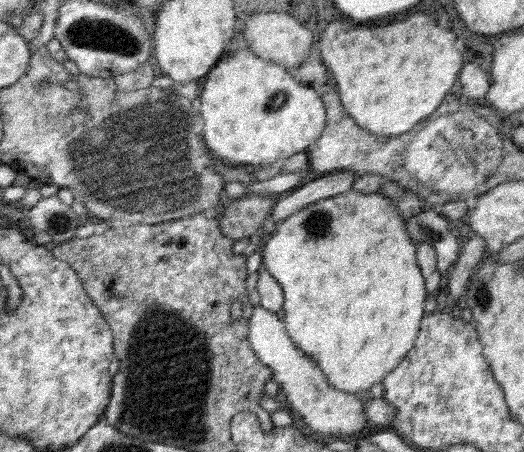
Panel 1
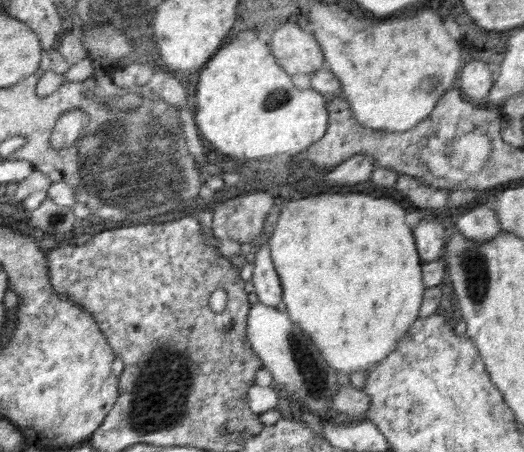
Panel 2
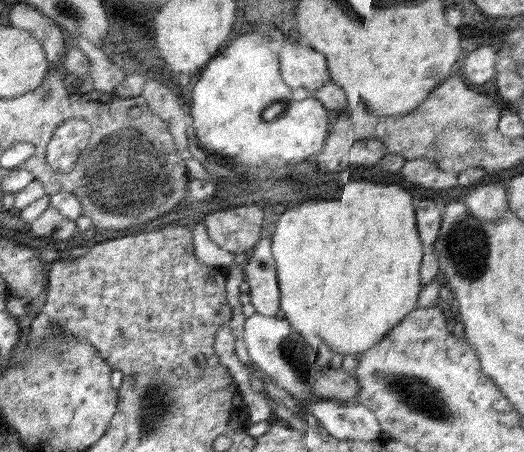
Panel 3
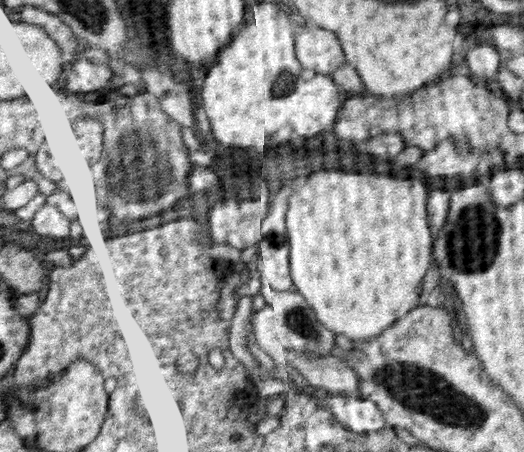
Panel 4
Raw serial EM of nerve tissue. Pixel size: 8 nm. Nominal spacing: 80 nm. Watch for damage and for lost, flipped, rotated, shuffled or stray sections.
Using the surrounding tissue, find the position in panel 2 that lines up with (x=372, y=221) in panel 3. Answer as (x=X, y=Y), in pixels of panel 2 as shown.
(x=371, y=232)

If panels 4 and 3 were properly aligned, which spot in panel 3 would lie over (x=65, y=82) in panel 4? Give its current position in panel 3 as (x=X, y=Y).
(x=54, y=87)

